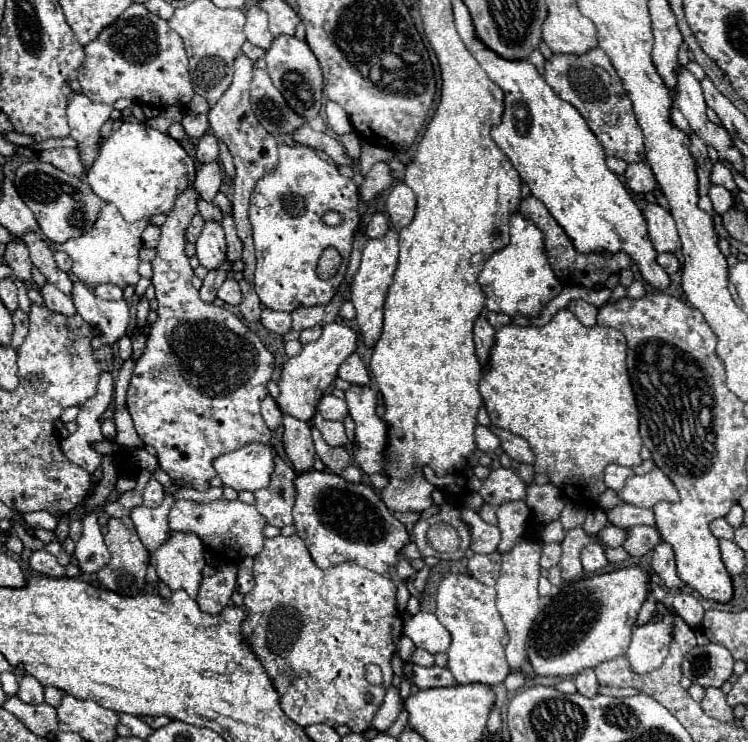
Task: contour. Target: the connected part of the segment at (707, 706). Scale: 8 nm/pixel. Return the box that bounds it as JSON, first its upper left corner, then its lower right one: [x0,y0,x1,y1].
[702,688,732,722]

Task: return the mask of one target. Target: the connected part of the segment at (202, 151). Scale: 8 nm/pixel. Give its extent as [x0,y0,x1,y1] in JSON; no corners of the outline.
[196,134,218,162]

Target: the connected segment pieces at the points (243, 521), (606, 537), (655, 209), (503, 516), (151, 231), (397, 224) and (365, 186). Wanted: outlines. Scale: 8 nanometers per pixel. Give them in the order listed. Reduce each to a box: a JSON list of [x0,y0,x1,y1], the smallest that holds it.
[[170,498,266,558],[598,524,626,548],[644,204,680,252],[496,500,530,552],[142,226,160,248],[386,182,416,232],[360,162,394,204]]

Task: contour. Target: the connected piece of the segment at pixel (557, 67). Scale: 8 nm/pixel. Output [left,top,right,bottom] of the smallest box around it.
[544,48,644,162]

